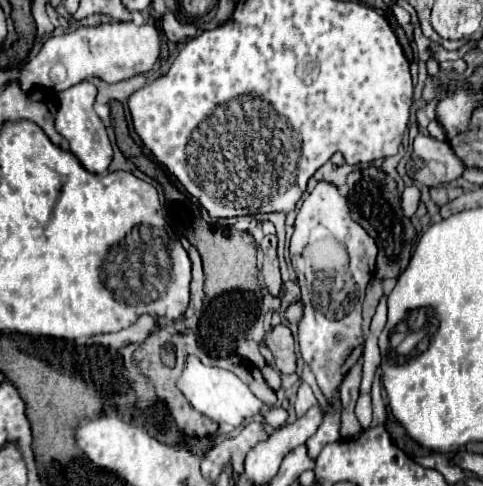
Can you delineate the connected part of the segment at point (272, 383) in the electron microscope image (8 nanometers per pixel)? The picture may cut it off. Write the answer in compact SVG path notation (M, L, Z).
M264 366L264 368L262 368L262 374L264 374L264 380L268 382L268 386L270 386L272 390L278 390L278 388L280 388L280 374L278 374L272 366Z

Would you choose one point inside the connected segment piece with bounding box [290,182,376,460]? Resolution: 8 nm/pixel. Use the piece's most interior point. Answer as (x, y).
(330, 332)

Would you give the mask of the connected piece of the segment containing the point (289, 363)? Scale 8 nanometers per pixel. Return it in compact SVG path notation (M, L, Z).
M278 324L272 328L272 334L266 336L264 344L270 348L274 362L280 372L292 374L296 372L296 354L294 354L294 338L286 324Z

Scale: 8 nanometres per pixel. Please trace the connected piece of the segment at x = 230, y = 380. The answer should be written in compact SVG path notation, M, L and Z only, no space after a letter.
M188 356L184 372L178 378L178 388L180 388L180 392L184 392L184 396L192 408L196 408L200 414L208 416L210 420L216 420L218 424L238 426L242 420L260 414L260 410L264 406L264 402L258 400L254 394L250 394L250 388L236 374L232 374L224 368L204 366L196 356Z

